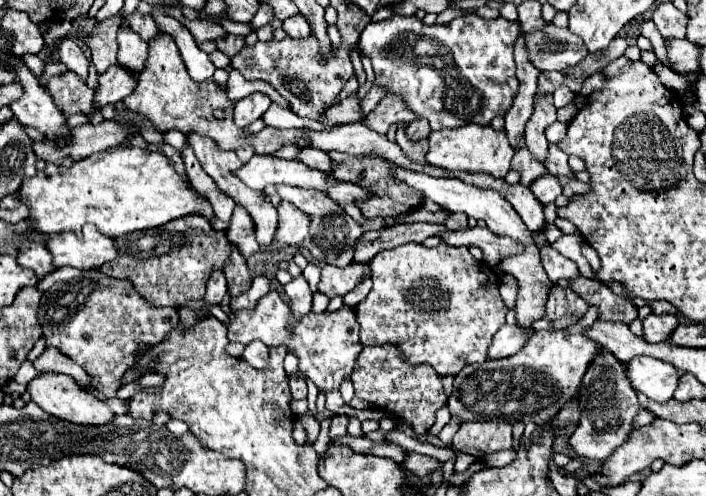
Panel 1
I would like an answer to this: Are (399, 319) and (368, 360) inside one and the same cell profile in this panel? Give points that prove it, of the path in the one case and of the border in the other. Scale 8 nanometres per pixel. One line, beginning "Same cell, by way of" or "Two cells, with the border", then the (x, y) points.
Two cells, with the border (364, 346), (387, 344), (399, 346), (403, 357), (411, 365), (430, 365), (439, 375)

